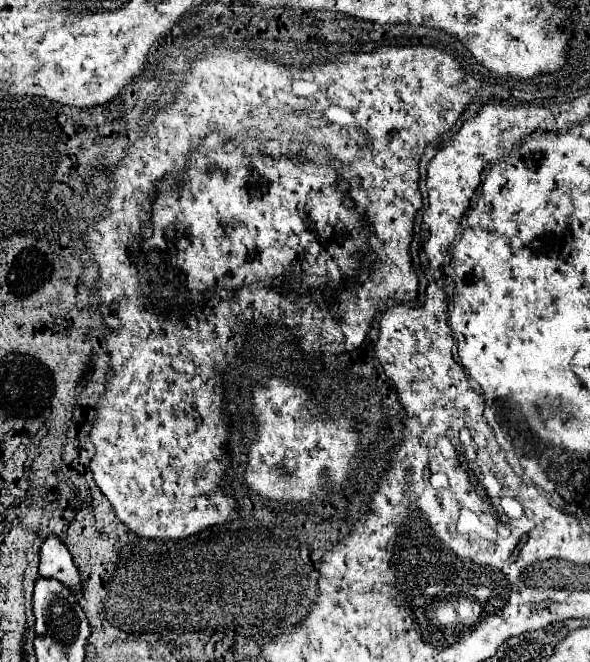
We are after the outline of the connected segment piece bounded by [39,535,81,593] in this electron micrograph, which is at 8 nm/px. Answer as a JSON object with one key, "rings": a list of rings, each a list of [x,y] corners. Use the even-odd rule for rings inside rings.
{"rings":[[[49,535],[39,551],[39,575],[41,577],[57,577],[61,583],[69,585],[75,593],[81,587],[79,571],[73,565],[71,553],[61,543],[59,537]]]}

